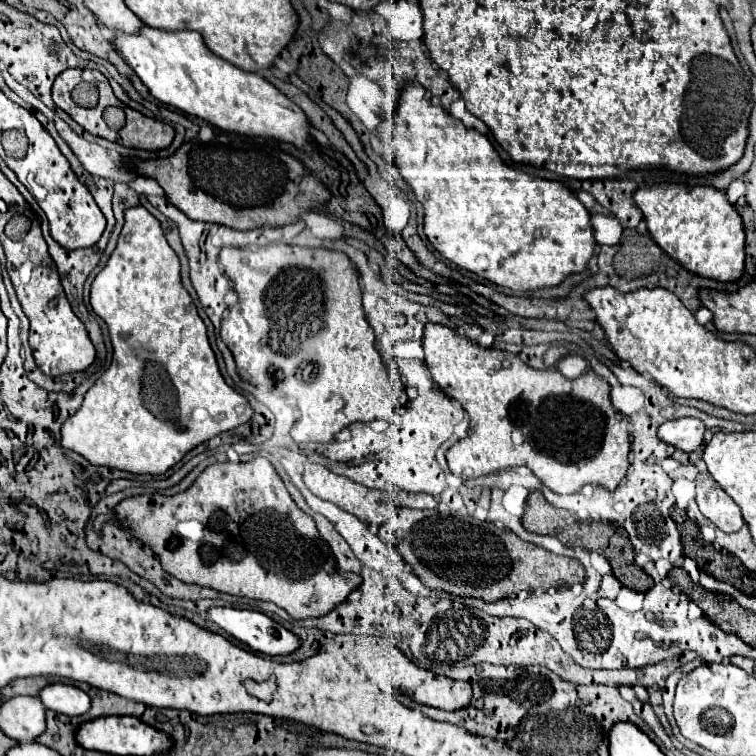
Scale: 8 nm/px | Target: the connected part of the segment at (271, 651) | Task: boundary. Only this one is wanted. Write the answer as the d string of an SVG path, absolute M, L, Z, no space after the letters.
M214 607L208 611L208 619L238 641L246 643L252 651L264 655L288 655L300 647L300 639L292 631L260 611Z

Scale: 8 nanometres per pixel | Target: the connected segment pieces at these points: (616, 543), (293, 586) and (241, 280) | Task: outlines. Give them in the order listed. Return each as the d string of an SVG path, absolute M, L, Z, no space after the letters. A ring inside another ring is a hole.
M532 491L528 495L528 501L526 501L526 507L524 507L522 525L532 533L552 535L552 537L560 539L562 545L566 545L566 547L576 547L578 545L578 547L584 547L584 549L590 549L590 551L598 551L600 555L604 555L610 561L616 579L632 591L648 591L654 585L654 581L634 563L634 551L632 551L632 545L628 541L628 535L626 535L624 527L620 527L616 523L606 523L606 525L604 523L594 523L594 521L576 523L576 517L572 517L568 511L550 505L540 491Z
M260 455L248 463L214 463L202 471L192 487L172 497L156 493L124 499L116 505L114 517L138 541L152 547L162 569L172 577L184 583L212 587L228 595L270 601L286 609L294 619L322 617L330 613L360 585L356 573L342 573L336 567L336 559L328 543L320 537L314 519L296 507L272 463ZM184 519L198 519L204 525L202 541L186 541L176 533L176 525Z
M284 243L252 249L224 247L220 251L220 263L238 293L238 305L222 319L220 337L232 351L238 373L246 381L278 389L286 397L296 397L302 413L292 427L292 439L296 443L328 443L350 423L388 419L408 403L404 385L388 379L382 357L374 349L374 331L364 317L358 275L344 253Z

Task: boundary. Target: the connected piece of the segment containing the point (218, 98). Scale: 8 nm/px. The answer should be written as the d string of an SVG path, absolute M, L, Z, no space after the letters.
M142 27L136 35L126 35L116 31L116 45L124 61L134 69L134 73L142 79L142 83L150 89L150 93L164 105L172 105L186 115L198 117L226 133L246 135L246 137L262 137L276 139L282 143L292 143L304 153L312 153L314 139L310 135L310 121L306 113L284 93L280 93L270 81L256 73L248 73L238 69L236 65L224 61L214 55L202 41L202 35L196 31L158 31L152 27Z

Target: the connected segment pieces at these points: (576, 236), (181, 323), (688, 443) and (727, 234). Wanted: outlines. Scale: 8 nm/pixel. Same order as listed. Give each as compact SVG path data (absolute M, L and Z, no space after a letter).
M420 85L402 89L398 115L384 119L380 141L424 207L424 233L428 241L454 265L512 291L536 291L558 287L568 275L582 273L596 253L598 243L594 239L590 211L578 201L572 189L558 181L532 179L504 165L486 135L466 129L448 111L432 105Z
M136 205L132 209L126 209L124 211L124 217L126 217L126 223L124 223L124 229L122 229L120 237L118 237L118 245L116 245L112 257L108 259L106 267L96 275L96 279L92 281L92 287L90 287L90 305L92 305L92 311L98 317L102 317L106 321L106 325L108 325L110 339L112 339L112 347L114 347L114 357L112 357L110 367L96 379L96 383L84 395L82 407L62 425L62 441L60 443L62 443L62 447L80 453L92 465L104 465L104 467L112 467L112 469L120 469L120 471L128 471L128 473L138 473L138 475L162 475L170 467L174 467L190 449L194 449L200 443L216 437L218 433L230 431L230 429L234 429L234 427L244 425L246 421L250 421L250 417L254 415L254 411L248 405L246 397L240 395L240 393L236 393L230 385L226 385L224 377L220 375L220 369L218 369L214 351L212 351L212 347L208 343L206 325L200 319L200 315L196 311L196 305L192 303L192 297L182 287L182 281L180 281L180 263L178 263L178 257L176 257L174 249L168 245L168 241L166 241L166 237L162 233L160 221L154 215L150 215L142 205Z
M684 417L684 419L676 419L676 421L668 421L668 423L660 425L658 437L664 443L670 443L676 449L690 453L690 451L696 451L702 445L704 431L706 431L706 427L700 419Z
M668 183L638 189L636 203L644 213L652 239L686 271L720 283L734 283L742 277L746 259L744 227L738 211L730 205L724 191L714 187Z

